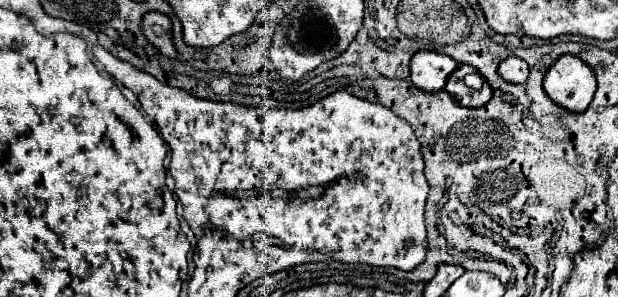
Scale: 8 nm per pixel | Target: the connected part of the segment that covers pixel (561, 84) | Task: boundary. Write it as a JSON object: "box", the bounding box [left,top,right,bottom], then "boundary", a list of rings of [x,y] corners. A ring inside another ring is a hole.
{"box":[543,54,597,112],"boundary":[[[565,54],[547,70],[543,88],[555,104],[571,112],[585,112],[597,84],[593,70],[581,58]]]}

